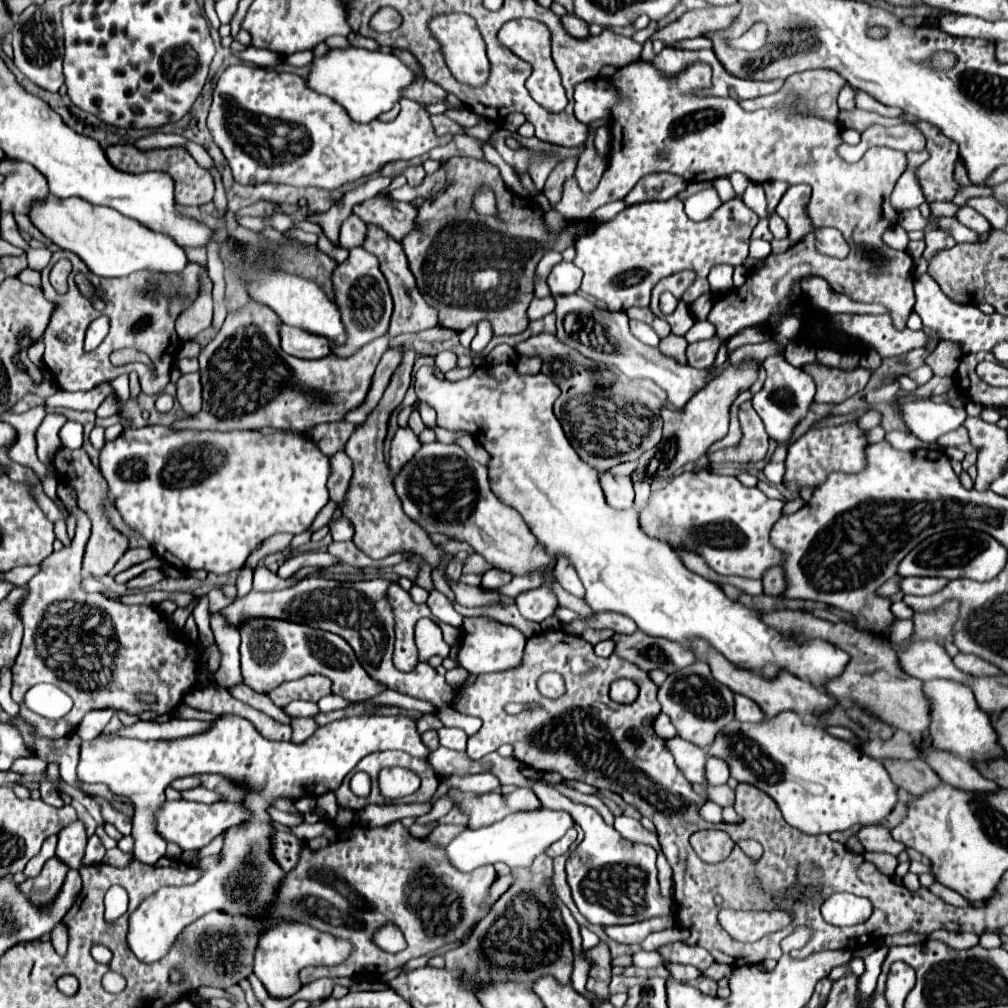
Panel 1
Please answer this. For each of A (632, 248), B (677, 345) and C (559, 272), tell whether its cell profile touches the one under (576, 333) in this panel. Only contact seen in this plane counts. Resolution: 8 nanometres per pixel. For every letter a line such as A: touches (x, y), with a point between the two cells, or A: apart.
A: touches (612, 309)
B: touches (670, 356)
C: touches (566, 295)

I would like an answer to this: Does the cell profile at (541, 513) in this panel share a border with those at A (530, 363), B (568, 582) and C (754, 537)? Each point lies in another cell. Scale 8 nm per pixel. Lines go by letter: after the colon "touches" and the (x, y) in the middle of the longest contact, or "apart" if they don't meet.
A: touches (525, 373)
B: touches (574, 570)
C: touches (651, 536)

